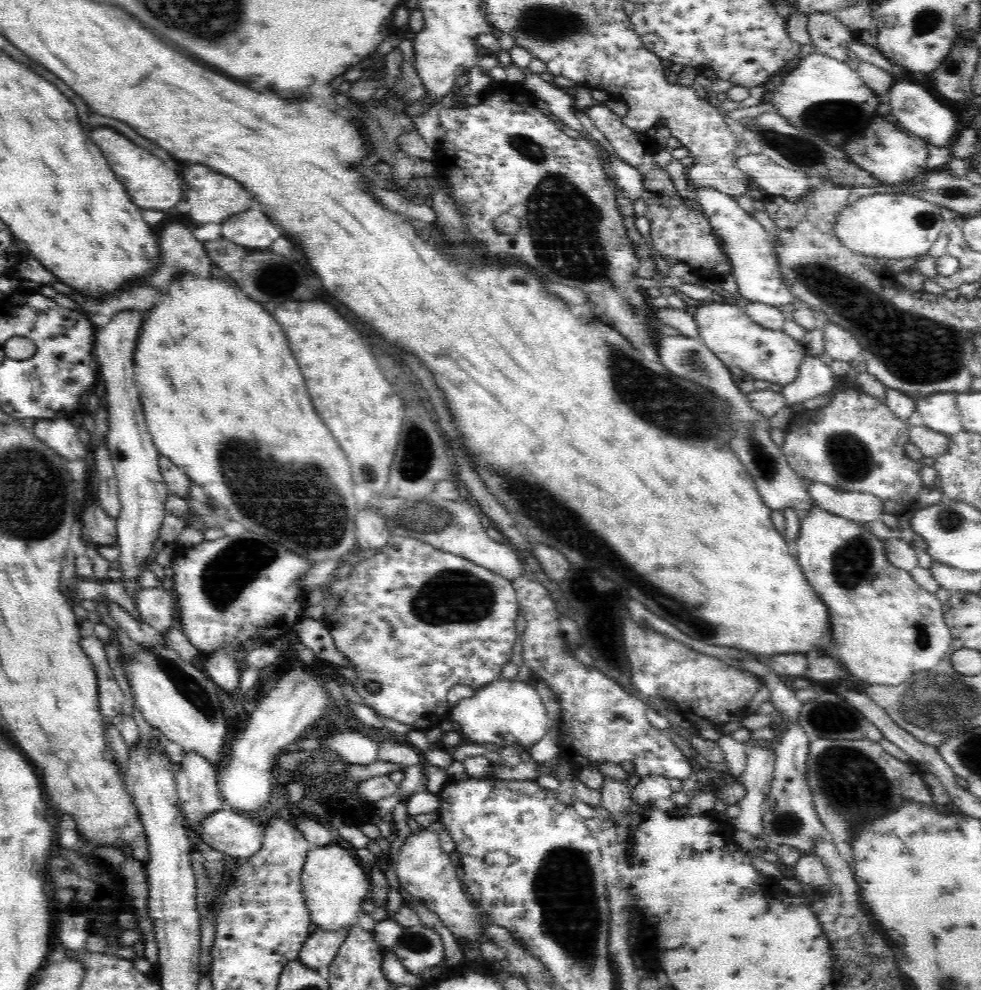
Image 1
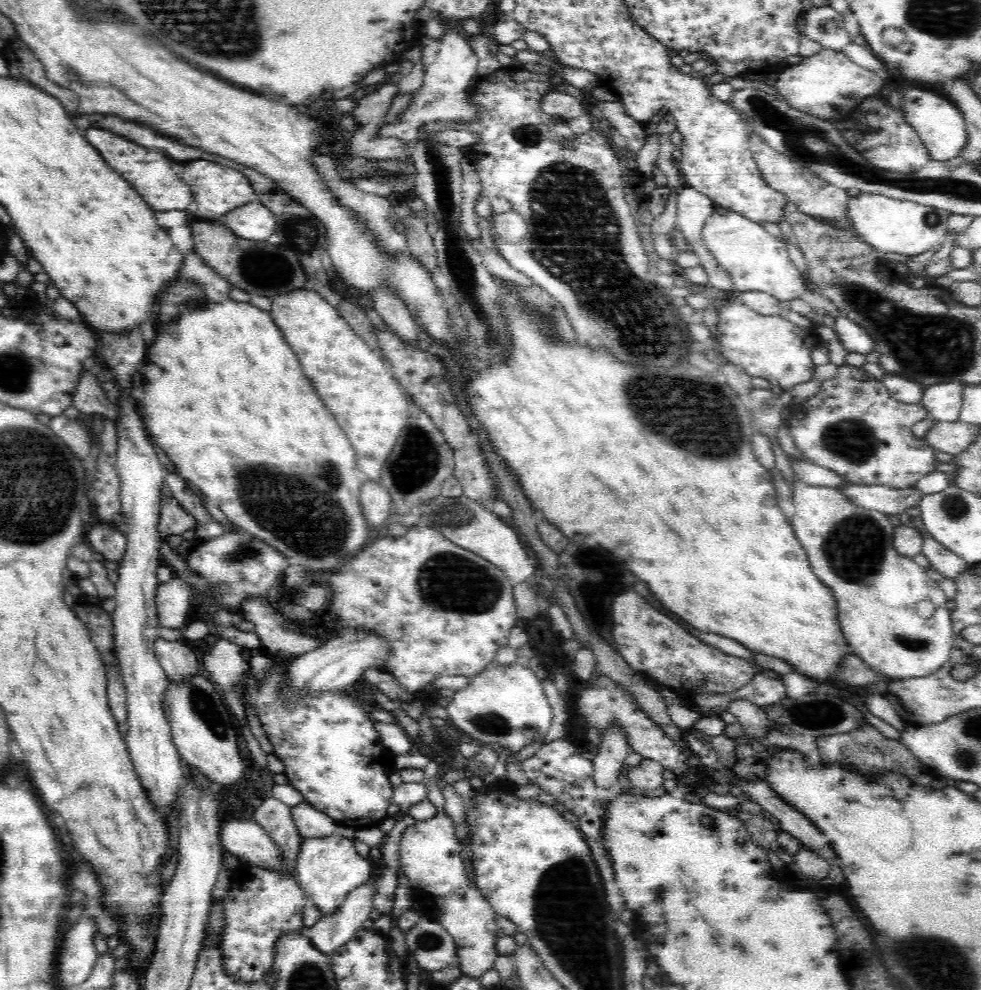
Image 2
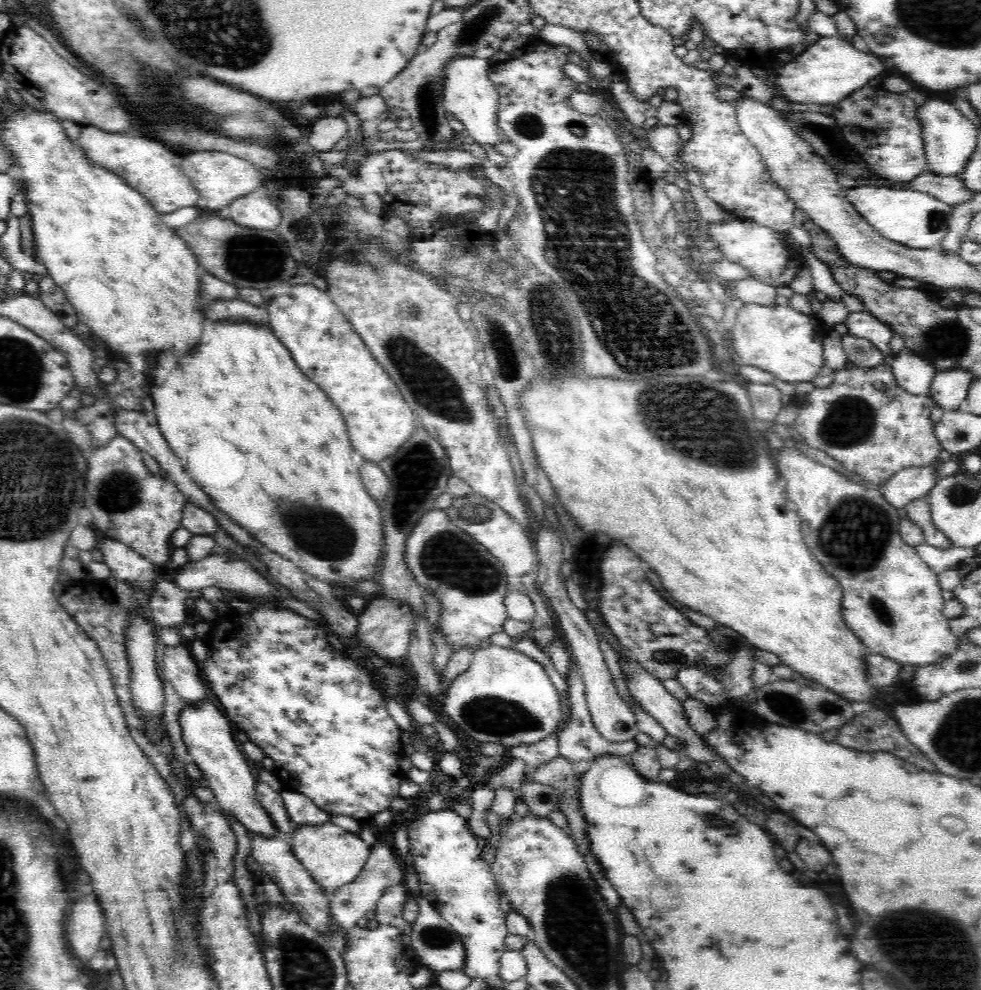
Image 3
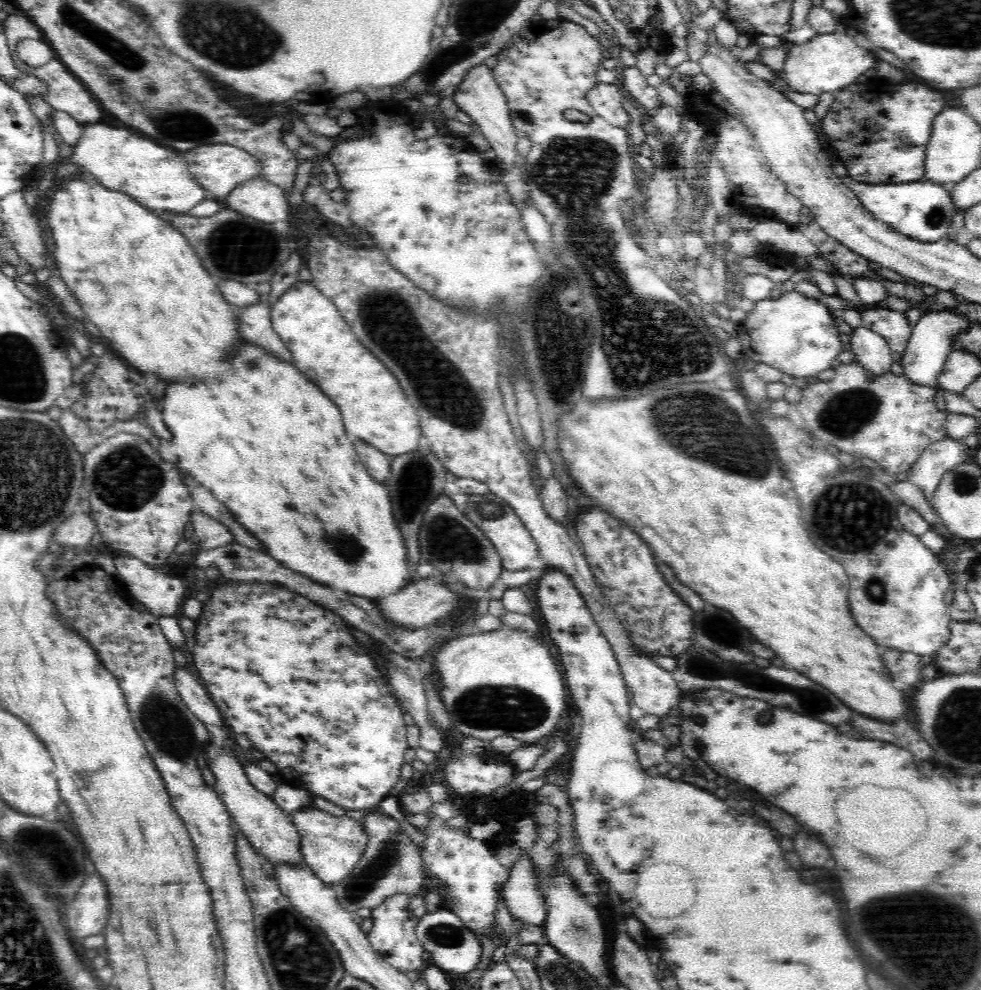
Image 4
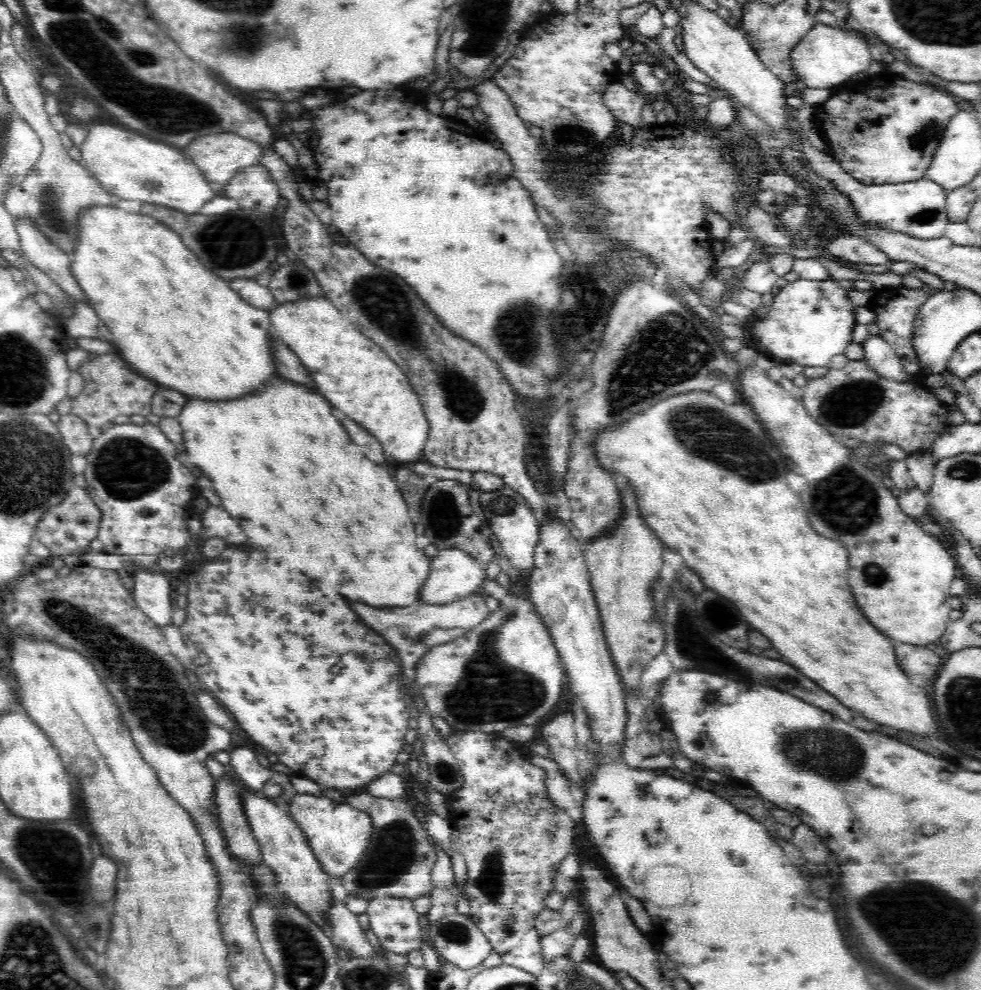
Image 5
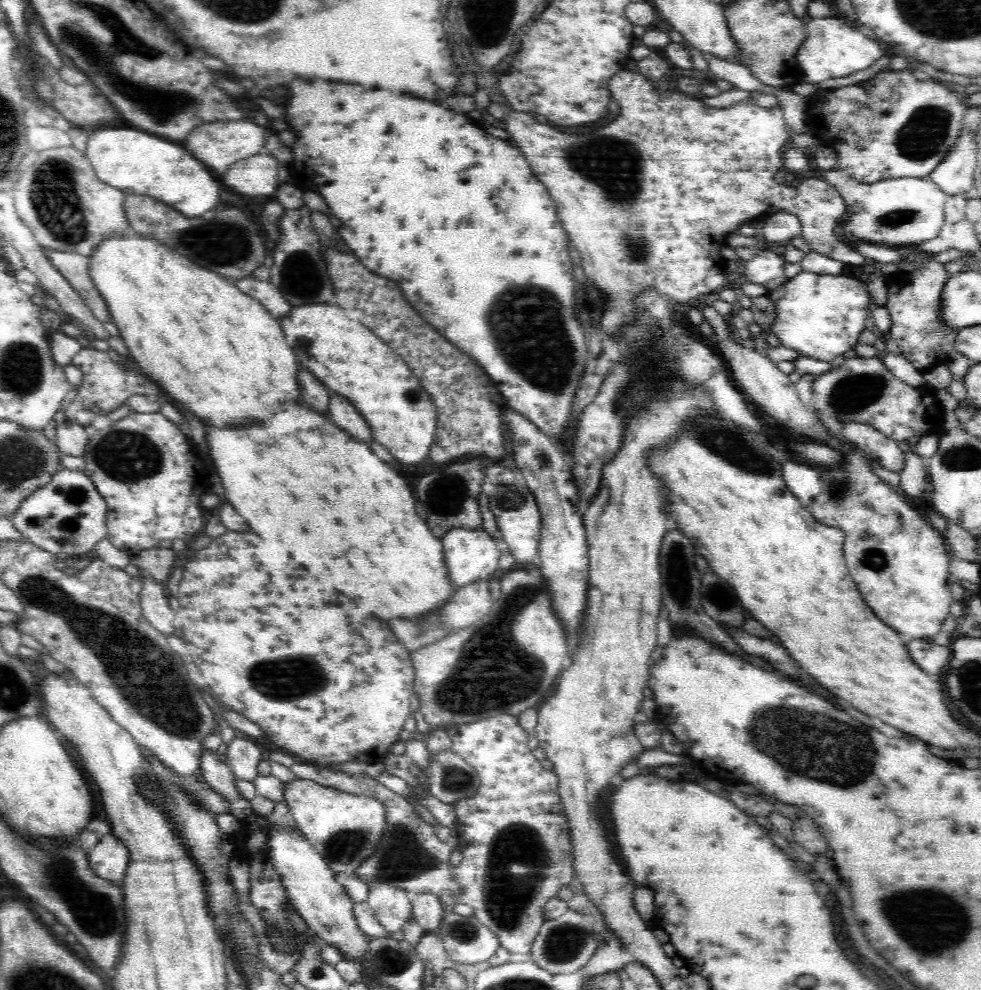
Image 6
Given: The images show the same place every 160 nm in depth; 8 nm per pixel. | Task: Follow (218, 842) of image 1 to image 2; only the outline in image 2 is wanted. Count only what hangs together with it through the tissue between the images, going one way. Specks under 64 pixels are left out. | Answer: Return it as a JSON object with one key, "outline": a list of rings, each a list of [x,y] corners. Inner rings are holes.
{"outline":[[[226,819],[220,827],[220,843],[229,854],[243,860],[244,866],[283,871],[280,848],[263,826],[253,819]]]}

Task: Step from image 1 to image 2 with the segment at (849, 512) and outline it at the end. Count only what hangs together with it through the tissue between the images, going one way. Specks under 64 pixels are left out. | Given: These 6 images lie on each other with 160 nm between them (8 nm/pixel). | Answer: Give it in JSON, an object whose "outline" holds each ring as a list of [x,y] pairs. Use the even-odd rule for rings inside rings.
{"outline":[[[844,484],[839,486],[848,499],[864,507],[866,510],[876,510],[886,515],[900,514],[903,510],[917,507],[923,494],[916,486],[898,490],[885,484]]]}

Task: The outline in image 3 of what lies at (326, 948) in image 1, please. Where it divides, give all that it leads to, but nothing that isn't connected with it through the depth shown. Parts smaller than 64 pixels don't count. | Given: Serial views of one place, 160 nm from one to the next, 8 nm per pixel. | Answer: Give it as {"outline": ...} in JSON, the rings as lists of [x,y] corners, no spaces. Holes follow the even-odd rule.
{"outline":[[[380,840],[374,848],[371,848],[371,853],[360,874],[352,882],[348,882],[348,884],[340,886],[338,890],[332,892],[329,897],[329,907],[331,924],[335,928],[346,931],[355,928],[360,918],[364,917],[370,910],[375,910],[379,898],[388,888],[402,882],[402,878],[404,878],[402,876],[402,866],[396,858],[396,853],[396,848],[392,848],[386,840]]]}

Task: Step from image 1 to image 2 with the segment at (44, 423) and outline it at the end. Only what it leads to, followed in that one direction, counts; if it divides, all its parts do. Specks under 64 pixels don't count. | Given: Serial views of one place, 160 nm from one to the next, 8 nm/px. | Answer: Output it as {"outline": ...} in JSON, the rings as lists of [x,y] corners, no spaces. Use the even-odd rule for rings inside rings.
{"outline":[[[62,414],[51,418],[47,425],[51,432],[59,436],[78,458],[81,460],[89,458],[91,440],[86,429],[82,428],[77,421],[72,421]]]}

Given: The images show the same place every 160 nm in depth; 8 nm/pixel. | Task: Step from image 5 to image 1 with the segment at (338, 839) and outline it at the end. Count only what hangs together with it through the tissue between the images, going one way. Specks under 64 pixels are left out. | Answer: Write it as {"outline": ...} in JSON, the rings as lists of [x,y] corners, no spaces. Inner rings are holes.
{"outline":[[[339,845],[312,847],[305,855],[304,868],[301,874],[301,887],[311,923],[326,929],[335,929],[356,924],[361,912],[361,903],[370,895],[370,877],[366,867],[359,858],[353,856],[346,848]]]}

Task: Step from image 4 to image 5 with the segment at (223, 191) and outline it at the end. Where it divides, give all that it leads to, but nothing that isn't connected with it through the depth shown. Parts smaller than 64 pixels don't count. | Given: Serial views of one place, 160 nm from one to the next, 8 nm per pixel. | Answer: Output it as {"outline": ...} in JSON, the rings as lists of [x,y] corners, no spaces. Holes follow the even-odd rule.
{"outline":[[[234,131],[201,135],[194,142],[190,142],[188,148],[184,148],[188,158],[195,162],[208,182],[213,182],[217,188],[224,188],[228,184],[228,180],[242,168],[252,166],[253,163],[263,163],[263,150],[262,143],[255,142],[254,139],[247,138],[244,135],[235,134]]]}

